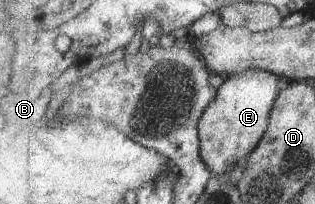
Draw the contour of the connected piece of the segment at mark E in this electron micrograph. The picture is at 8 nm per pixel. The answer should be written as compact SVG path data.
M250 69L225 78L218 87L218 95L199 121L202 159L214 176L224 175L258 147L269 128L274 101L281 92L278 88L280 79L274 73Z

